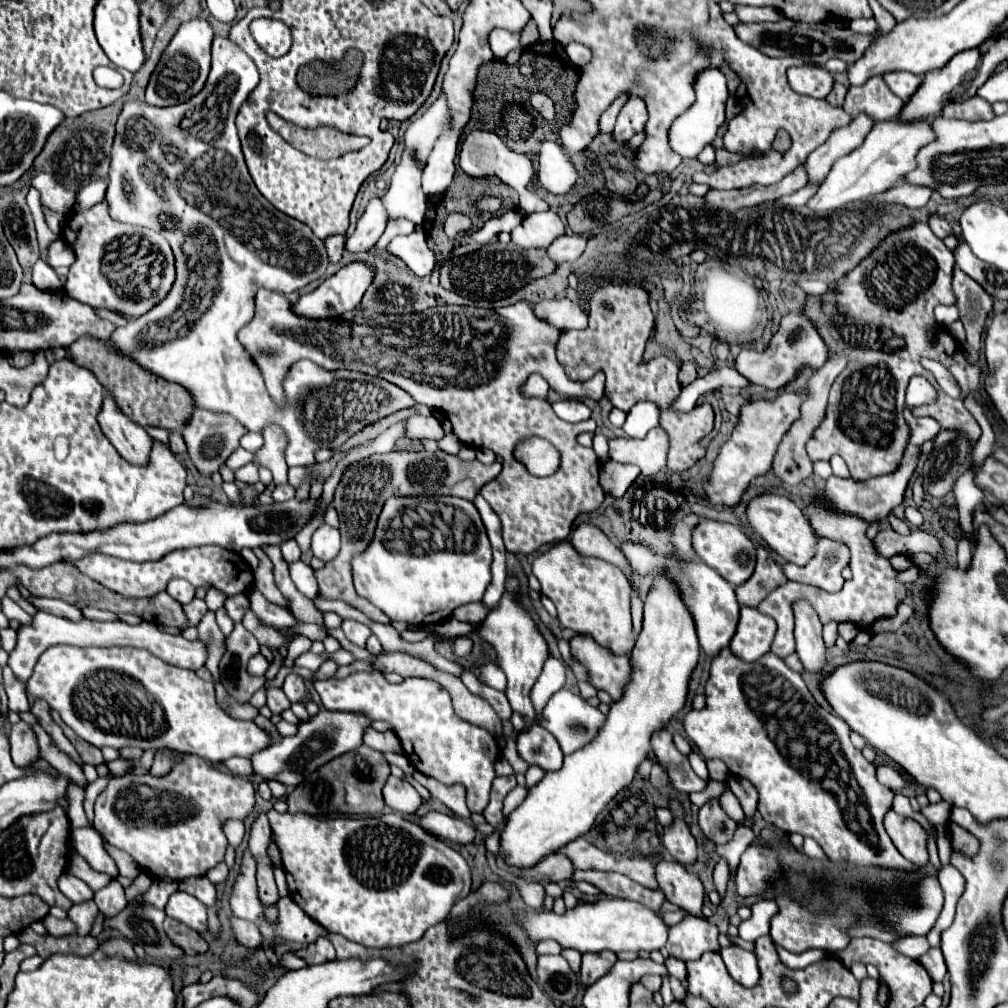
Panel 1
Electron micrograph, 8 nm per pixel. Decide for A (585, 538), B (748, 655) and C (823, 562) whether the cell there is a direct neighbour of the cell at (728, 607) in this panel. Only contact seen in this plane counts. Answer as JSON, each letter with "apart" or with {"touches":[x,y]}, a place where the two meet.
{"A":{"touches":[627,560]},"B":{"touches":[736,626]},"C":"apart"}

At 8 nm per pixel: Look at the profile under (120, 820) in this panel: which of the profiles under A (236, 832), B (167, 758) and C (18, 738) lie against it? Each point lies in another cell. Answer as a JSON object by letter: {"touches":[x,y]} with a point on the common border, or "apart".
{"A":{"touches":[224,830]},"B":{"touches":[169,771]},"C":"apart"}

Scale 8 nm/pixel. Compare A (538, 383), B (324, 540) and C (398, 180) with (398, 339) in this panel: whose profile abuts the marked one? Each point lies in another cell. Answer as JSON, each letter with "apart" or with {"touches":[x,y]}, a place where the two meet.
{"A":{"touches":[534,397]},"B":"apart","C":"apart"}

